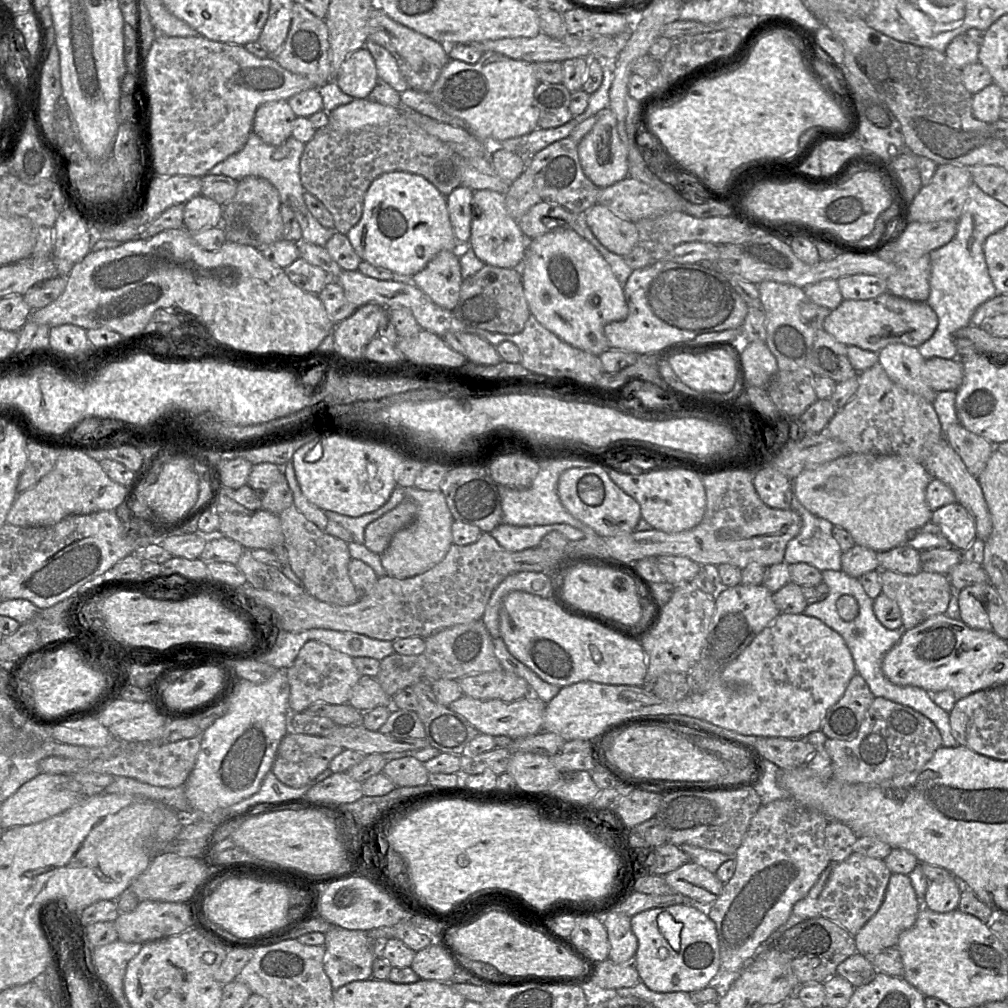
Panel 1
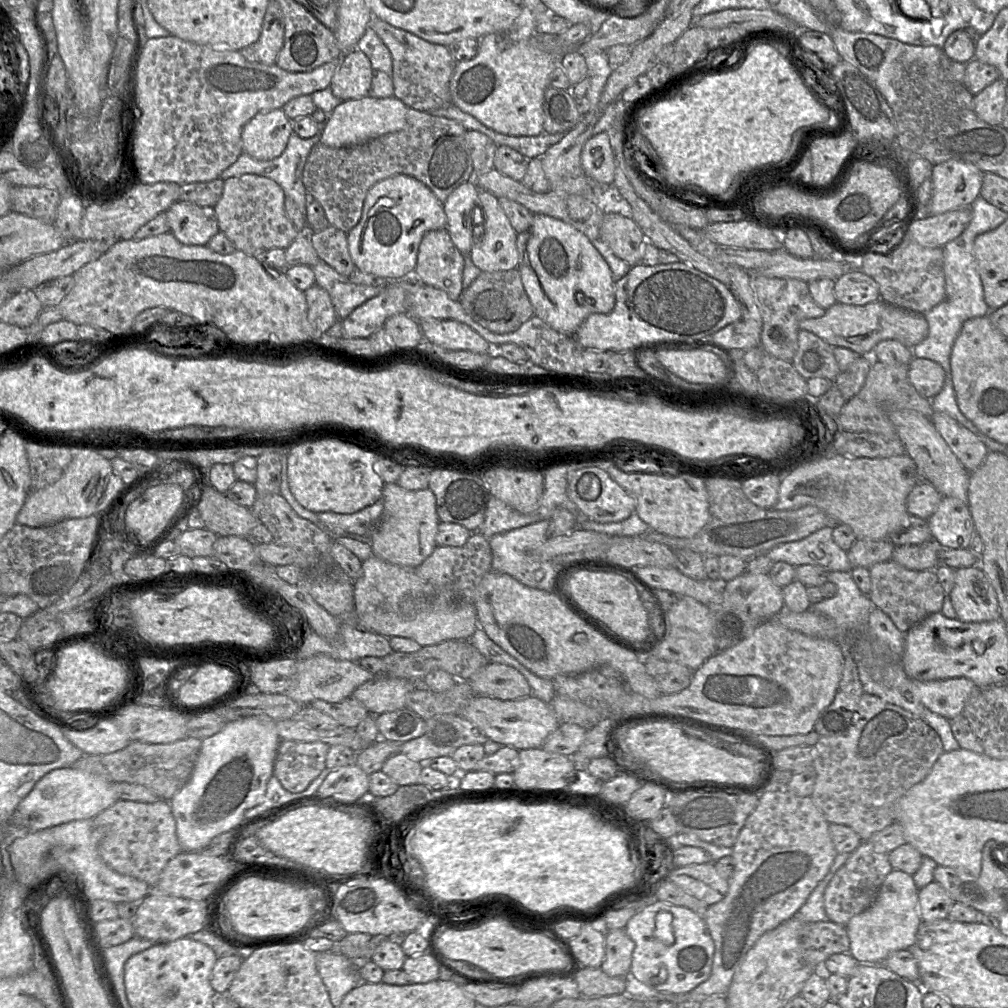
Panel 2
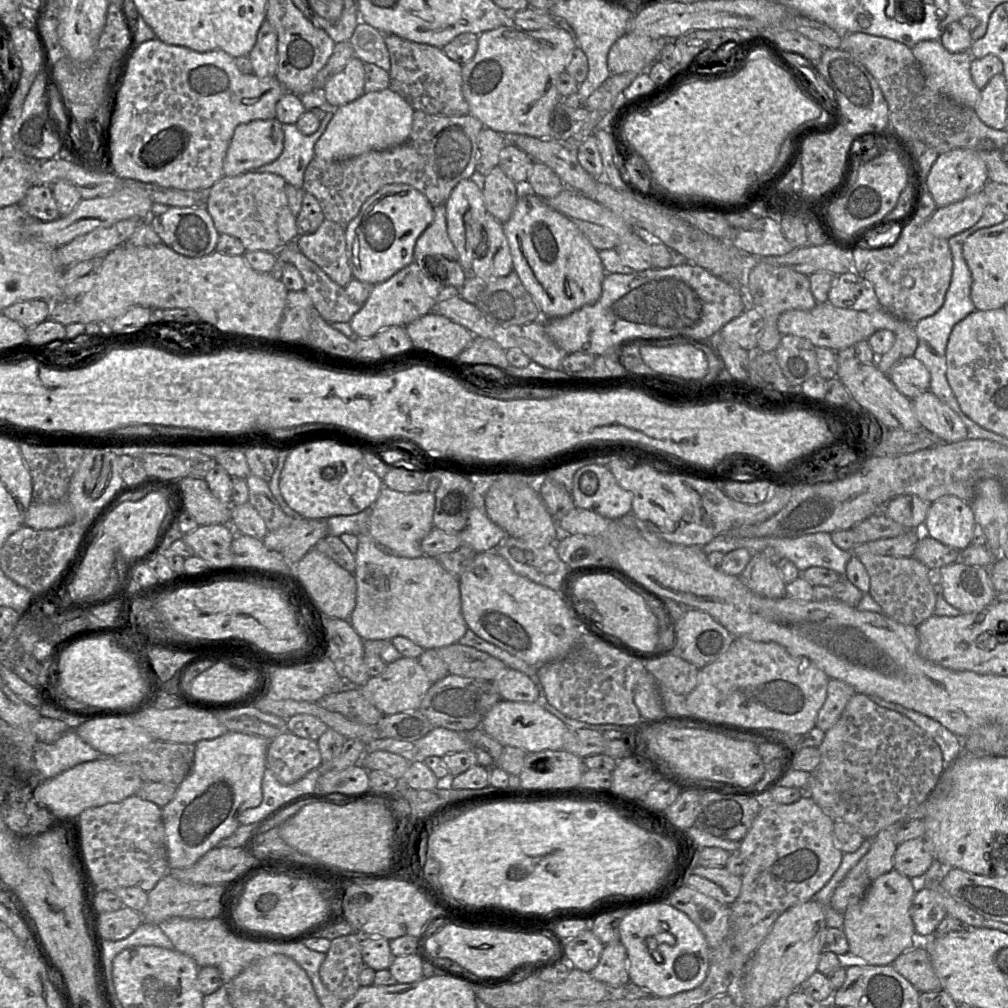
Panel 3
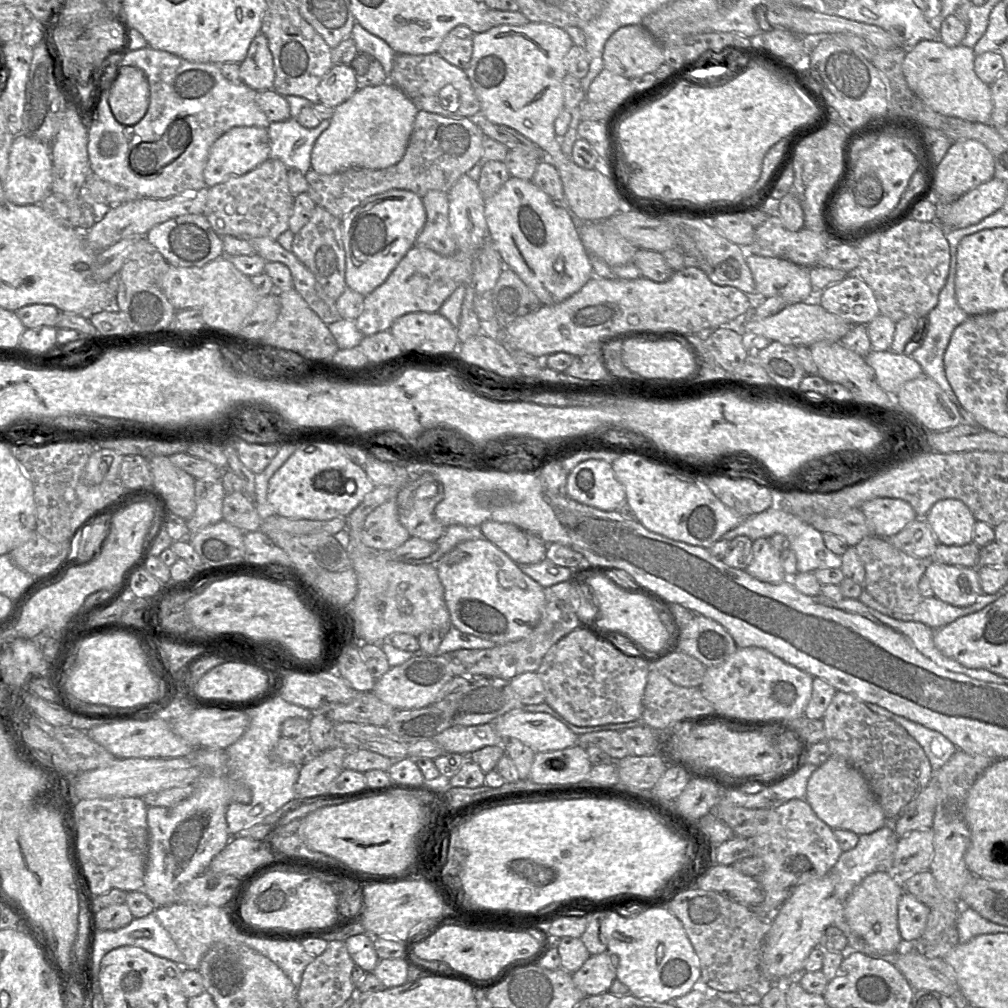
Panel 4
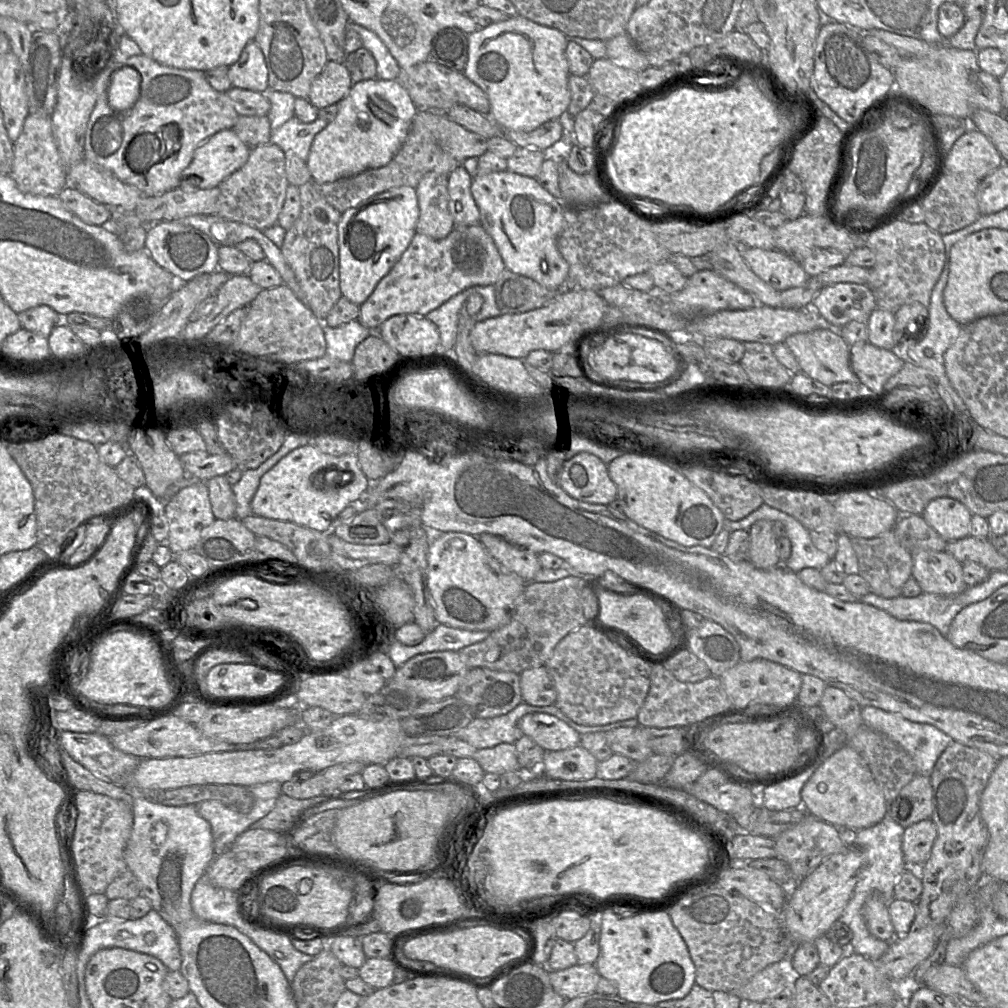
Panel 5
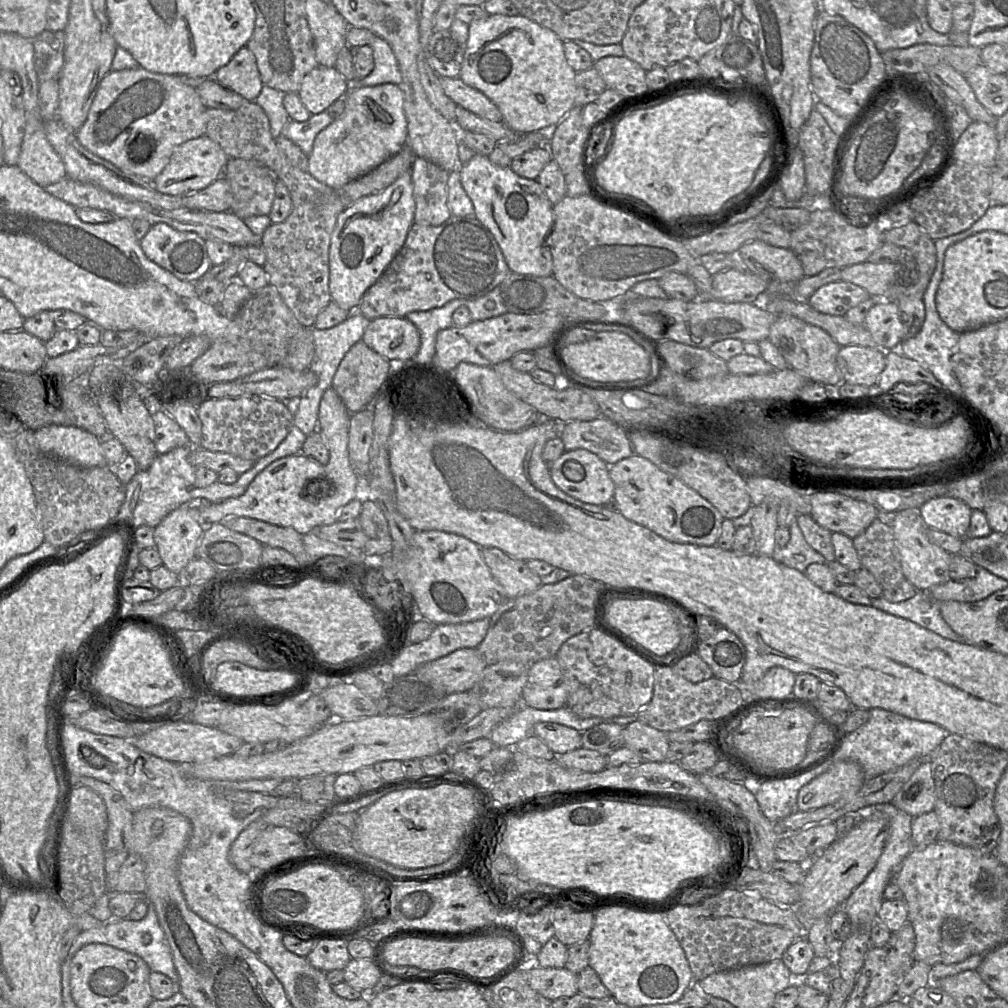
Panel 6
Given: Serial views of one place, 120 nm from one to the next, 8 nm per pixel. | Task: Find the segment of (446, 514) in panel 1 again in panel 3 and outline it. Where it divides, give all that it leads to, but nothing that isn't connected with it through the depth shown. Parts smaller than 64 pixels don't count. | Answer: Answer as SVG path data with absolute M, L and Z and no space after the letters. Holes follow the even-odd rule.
M383 485L376 502L371 507L369 533L380 545L396 555L405 558L418 558L424 555L421 542L434 528L433 513L435 495L429 491L402 493Z

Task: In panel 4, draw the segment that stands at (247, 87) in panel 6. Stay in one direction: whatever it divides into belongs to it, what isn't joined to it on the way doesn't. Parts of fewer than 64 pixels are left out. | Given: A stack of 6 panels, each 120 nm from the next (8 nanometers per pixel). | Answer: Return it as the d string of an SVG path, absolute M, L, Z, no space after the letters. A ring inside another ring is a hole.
M263 33L252 40L246 58L239 64L241 82L256 91L273 89L275 70L268 40Z

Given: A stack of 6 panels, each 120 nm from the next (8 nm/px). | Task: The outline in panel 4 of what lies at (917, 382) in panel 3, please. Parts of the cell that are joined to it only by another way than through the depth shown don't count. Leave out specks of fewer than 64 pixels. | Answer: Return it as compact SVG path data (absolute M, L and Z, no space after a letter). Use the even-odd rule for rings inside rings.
M870 350L864 360L873 369L880 388L891 395L895 395L907 381L923 374L920 364L910 355L891 350Z

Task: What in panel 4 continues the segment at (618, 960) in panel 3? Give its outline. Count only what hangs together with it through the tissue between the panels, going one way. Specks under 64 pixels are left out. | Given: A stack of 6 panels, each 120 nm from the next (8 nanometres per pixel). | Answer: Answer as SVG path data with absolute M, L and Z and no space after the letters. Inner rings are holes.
M608 951L591 955L582 967L572 973L575 985L584 995L598 995L609 991L616 979L618 957Z

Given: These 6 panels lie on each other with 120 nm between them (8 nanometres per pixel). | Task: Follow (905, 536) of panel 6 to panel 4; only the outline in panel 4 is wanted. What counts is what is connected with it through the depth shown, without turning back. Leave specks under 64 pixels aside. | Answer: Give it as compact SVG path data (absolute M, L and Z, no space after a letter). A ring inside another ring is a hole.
M928 560L924 575L929 579L934 596L957 607L970 606L983 594L977 568L957 567Z

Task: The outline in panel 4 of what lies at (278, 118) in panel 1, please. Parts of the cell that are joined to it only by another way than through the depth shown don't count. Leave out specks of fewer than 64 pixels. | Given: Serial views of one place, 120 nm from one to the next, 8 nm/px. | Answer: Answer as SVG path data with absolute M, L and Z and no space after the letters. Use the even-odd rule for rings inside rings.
M234 127L218 138L210 148L203 176L206 187L213 187L230 178L253 170L270 158L270 139L266 128Z

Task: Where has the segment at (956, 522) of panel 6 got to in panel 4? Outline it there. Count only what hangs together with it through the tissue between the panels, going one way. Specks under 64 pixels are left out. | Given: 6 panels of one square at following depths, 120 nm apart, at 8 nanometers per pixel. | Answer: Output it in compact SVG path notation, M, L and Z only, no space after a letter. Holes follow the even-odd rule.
M943 499L936 502L924 519L938 543L963 546L973 542L973 530L977 520L961 500Z

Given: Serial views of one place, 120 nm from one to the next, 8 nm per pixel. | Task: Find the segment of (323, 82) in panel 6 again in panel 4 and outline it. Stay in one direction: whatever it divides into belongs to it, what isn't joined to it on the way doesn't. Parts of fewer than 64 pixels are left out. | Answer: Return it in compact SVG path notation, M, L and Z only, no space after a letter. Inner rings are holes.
M336 64L324 75L317 86L319 102L335 108L357 91L356 75L347 64Z

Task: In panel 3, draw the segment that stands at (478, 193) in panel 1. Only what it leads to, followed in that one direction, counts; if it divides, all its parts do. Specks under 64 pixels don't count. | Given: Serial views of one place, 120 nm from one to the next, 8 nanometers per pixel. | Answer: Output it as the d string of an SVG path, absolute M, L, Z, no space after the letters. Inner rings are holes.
M488 211L485 216L484 229L489 235L488 248L483 257L473 260L470 274L487 284L511 273L513 260L508 239L503 231L503 224Z

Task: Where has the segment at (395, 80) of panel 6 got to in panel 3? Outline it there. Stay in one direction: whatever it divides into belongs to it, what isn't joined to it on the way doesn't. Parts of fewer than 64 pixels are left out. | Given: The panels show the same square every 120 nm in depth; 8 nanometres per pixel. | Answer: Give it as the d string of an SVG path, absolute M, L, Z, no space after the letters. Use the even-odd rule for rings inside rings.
M359 21L349 41L355 56L364 63L376 64L387 72L390 71L390 54L384 34L378 29L364 21Z

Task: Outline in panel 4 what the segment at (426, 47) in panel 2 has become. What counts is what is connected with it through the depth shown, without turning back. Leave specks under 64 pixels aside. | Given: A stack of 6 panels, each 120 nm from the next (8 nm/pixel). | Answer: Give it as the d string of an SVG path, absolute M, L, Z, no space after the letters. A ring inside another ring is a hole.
M395 54L389 82L398 87L419 110L450 118L470 118L480 112L480 102L465 73L439 54Z

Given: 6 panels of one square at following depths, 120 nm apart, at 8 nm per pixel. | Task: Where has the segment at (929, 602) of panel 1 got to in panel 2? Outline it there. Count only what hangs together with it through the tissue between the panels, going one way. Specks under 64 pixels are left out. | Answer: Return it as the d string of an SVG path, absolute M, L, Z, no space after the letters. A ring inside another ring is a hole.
M890 559L874 564L869 568L869 572L871 578L870 600L876 608L891 618L901 632L907 633L929 615L941 611L945 593L935 570L909 570Z

